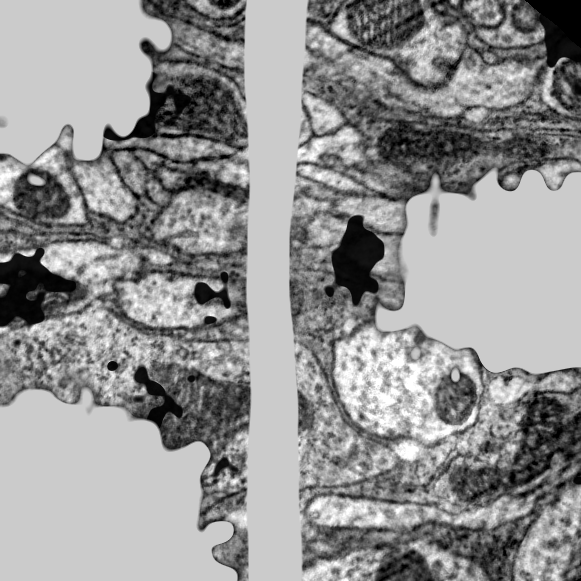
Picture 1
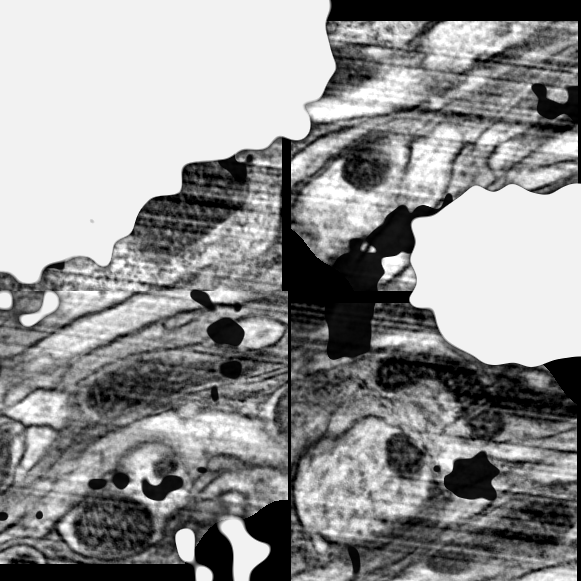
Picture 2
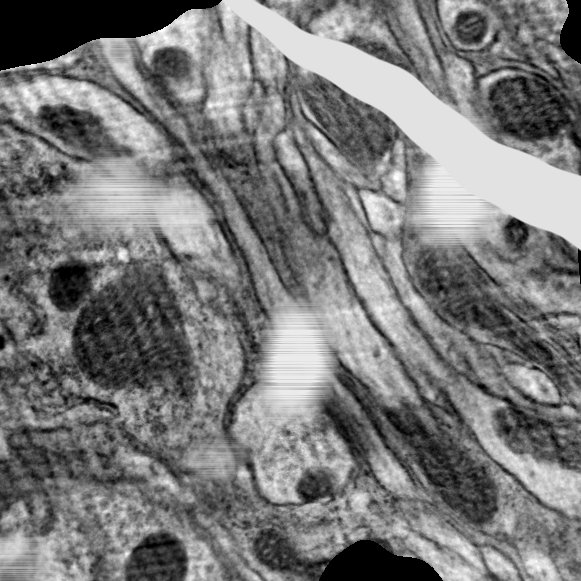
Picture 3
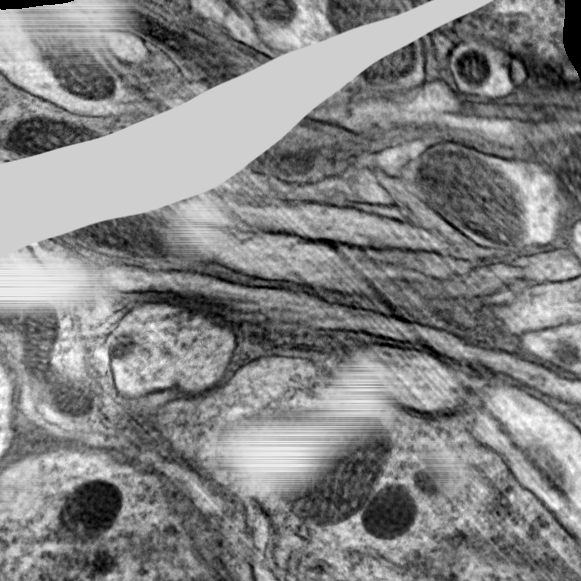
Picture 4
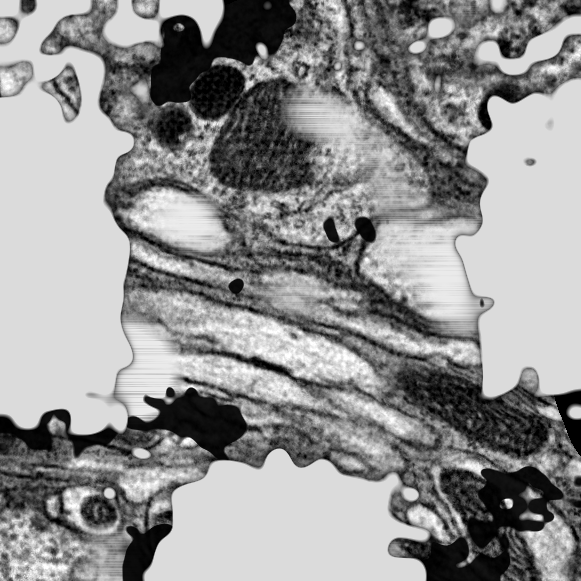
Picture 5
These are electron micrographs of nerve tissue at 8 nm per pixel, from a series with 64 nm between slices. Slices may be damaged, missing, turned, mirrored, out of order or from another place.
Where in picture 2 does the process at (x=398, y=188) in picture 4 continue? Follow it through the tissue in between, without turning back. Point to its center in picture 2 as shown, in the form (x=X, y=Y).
(x=524, y=180)

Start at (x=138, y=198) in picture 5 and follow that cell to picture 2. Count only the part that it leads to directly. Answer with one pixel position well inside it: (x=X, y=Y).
(x=453, y=45)

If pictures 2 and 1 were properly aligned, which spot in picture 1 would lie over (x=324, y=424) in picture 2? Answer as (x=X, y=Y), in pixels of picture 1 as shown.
(x=385, y=448)

